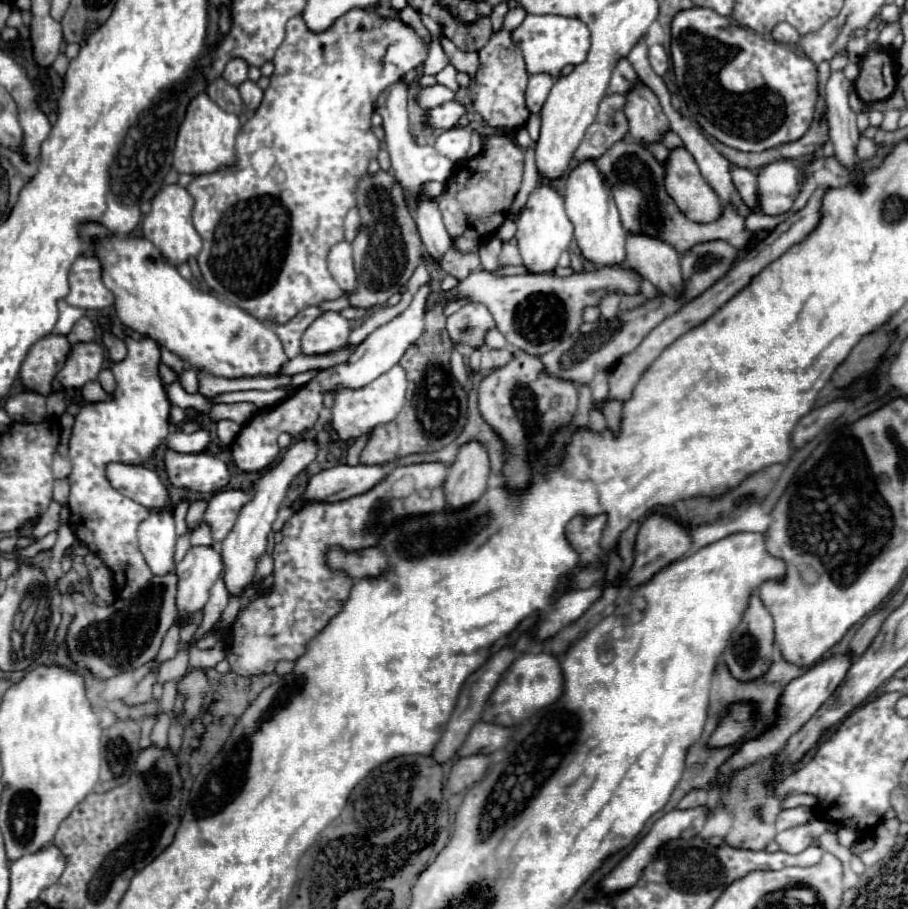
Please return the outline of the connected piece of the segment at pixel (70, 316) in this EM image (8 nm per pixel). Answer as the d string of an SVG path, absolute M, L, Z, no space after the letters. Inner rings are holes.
M63 299L59 301L59 319L57 319L57 325L55 325L55 333L59 333L59 335L67 335L69 331L71 331L71 327L75 325L75 321L79 319L79 317L83 317L85 315L85 311L83 309L79 309L79 307L71 307L71 305L67 305Z

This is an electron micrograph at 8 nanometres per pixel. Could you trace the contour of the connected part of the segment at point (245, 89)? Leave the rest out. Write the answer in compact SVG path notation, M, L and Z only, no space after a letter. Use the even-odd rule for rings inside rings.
M247 79L245 83L239 85L239 93L241 93L243 103L245 103L247 109L251 109L251 111L259 109L259 103L263 101L263 91L257 87L257 83L253 83L253 81Z

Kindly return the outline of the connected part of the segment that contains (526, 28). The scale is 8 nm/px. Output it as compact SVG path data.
M527 15L513 31L513 41L523 51L529 73L549 73L559 77L565 65L579 65L587 59L589 29L585 23L579 23L579 19L561 15Z

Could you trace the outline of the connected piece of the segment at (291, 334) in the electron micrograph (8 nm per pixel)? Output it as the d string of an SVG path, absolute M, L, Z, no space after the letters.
M307 307L299 315L295 315L295 319L291 319L289 323L275 327L275 333L283 341L283 347L285 347L285 353L289 359L293 359L301 353L301 347L299 347L301 335L319 315L323 315L323 311L319 307Z

